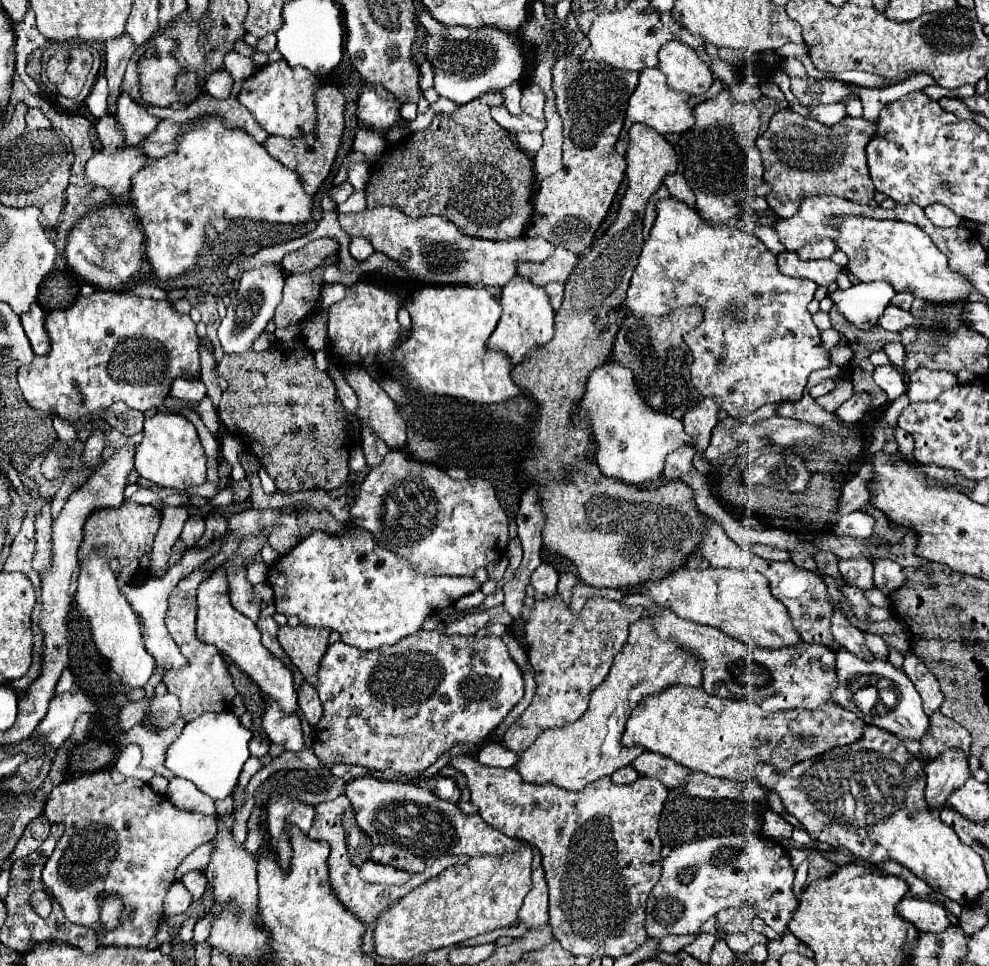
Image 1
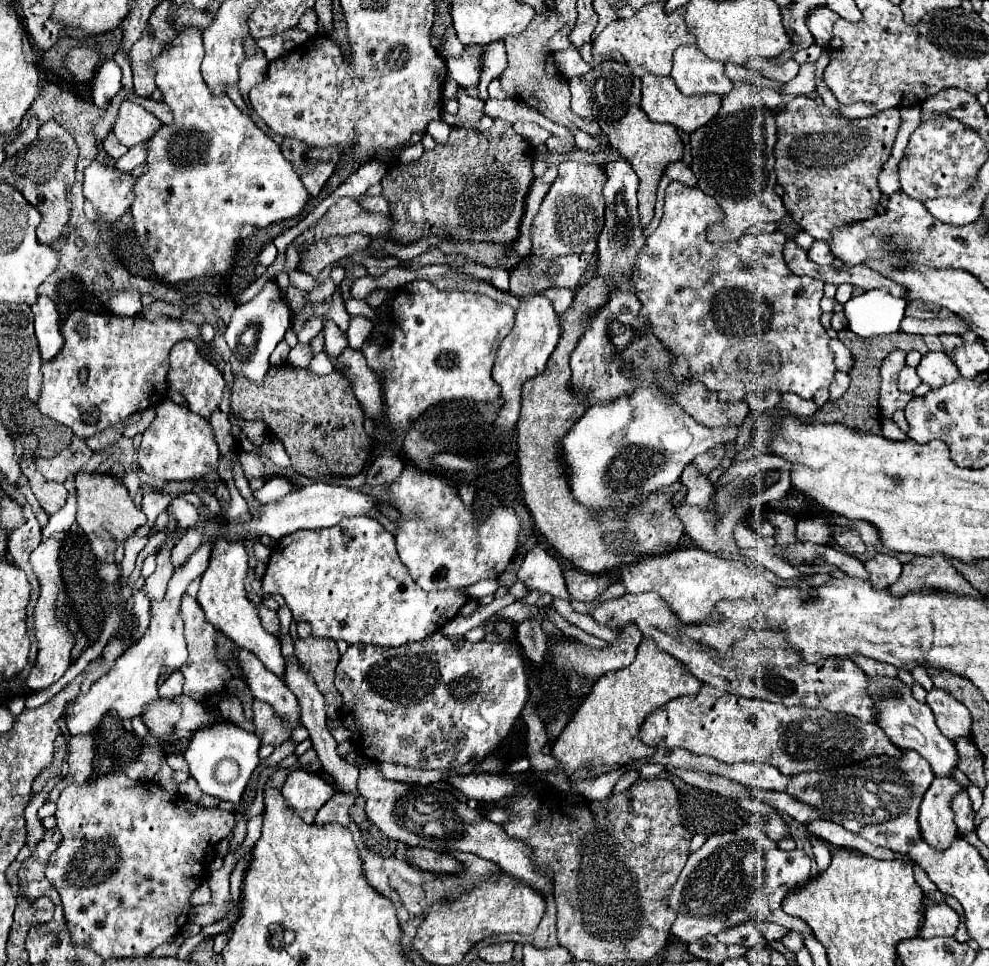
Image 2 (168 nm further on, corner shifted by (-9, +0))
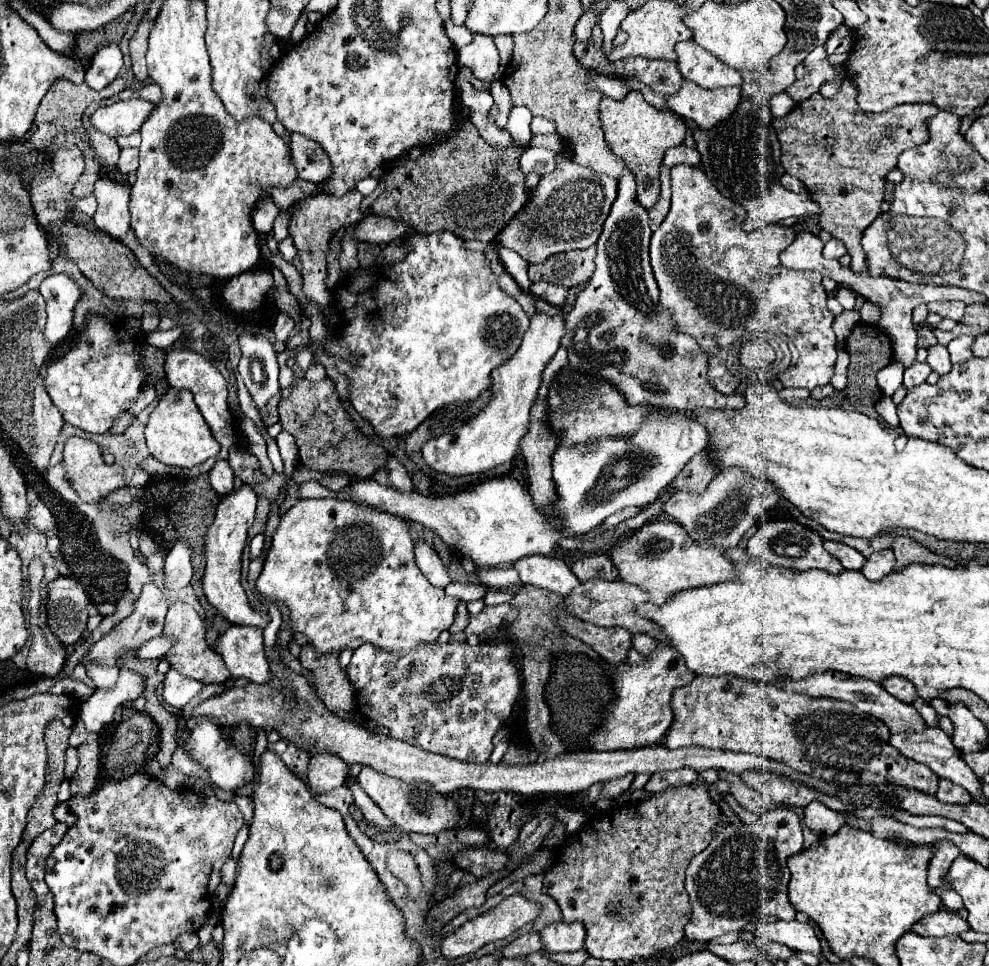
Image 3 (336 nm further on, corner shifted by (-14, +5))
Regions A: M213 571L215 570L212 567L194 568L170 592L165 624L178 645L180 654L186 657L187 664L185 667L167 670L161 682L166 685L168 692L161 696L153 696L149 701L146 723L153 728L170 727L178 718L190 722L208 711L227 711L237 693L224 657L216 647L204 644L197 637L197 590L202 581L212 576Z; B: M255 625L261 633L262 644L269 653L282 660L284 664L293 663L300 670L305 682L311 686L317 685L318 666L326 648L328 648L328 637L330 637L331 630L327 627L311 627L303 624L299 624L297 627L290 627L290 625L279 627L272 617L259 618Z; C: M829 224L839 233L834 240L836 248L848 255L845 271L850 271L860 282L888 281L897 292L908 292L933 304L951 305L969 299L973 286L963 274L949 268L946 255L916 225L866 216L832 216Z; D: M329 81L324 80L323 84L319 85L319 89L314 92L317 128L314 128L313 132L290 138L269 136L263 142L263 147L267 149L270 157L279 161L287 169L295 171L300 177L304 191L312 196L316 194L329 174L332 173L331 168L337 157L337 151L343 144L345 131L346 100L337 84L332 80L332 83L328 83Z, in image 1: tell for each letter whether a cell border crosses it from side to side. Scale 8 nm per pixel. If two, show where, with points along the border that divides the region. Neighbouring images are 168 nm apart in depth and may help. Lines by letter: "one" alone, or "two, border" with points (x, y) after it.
A: two, border (168, 692), (172, 692), (178, 698), (180, 706), (179, 717)
B: two, border (279, 627), (276, 639), (290, 661)
C: one
D: one

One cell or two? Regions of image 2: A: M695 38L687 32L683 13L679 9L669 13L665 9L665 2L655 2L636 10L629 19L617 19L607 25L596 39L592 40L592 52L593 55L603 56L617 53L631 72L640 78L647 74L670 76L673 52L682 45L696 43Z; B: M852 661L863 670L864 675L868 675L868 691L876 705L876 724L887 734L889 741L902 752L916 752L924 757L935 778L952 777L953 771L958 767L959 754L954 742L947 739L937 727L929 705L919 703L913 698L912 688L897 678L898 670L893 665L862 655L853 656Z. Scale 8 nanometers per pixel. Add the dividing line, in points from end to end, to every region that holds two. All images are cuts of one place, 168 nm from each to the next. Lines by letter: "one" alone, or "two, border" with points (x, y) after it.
A: one
B: two, border (868, 677), (887, 676), (896, 678)

